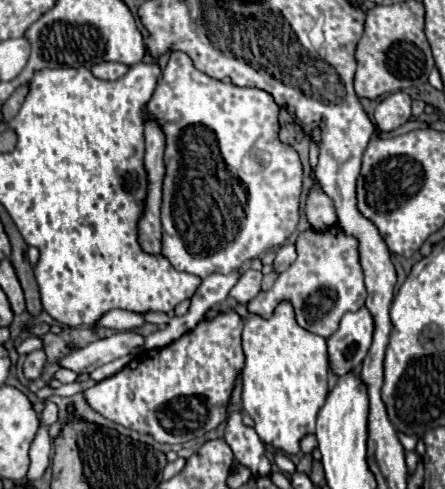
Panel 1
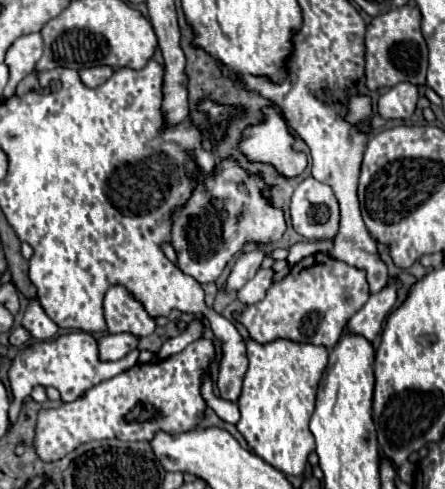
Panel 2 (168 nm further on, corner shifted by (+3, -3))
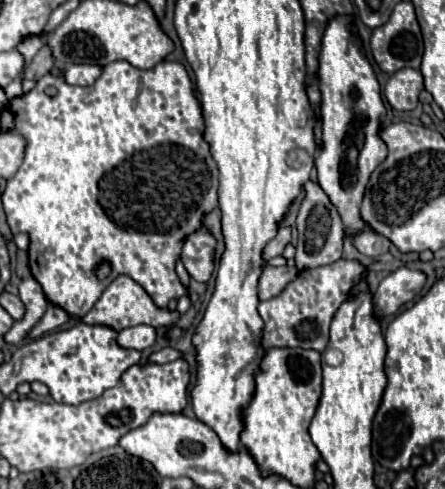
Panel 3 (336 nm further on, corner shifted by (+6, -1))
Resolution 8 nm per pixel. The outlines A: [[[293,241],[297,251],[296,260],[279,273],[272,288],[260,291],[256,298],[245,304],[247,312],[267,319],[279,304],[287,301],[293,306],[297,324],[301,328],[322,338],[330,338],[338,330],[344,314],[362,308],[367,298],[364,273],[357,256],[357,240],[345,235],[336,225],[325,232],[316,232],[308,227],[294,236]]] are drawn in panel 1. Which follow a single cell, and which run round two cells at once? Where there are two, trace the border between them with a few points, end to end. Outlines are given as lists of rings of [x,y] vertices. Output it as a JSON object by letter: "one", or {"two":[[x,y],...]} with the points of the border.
{"A":"one"}

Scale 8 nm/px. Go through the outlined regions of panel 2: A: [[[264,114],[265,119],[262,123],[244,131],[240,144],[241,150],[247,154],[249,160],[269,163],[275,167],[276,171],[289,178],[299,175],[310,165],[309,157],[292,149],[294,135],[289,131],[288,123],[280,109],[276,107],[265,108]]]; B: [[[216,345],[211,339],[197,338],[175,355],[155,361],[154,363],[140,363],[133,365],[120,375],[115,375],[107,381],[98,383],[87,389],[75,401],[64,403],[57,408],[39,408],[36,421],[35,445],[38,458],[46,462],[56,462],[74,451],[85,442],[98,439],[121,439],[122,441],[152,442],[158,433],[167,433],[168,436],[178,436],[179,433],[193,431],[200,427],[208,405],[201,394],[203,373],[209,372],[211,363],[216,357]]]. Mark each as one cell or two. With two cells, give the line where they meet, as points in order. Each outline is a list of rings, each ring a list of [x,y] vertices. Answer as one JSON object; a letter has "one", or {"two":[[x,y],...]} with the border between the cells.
{"A":"one","B":"one"}

